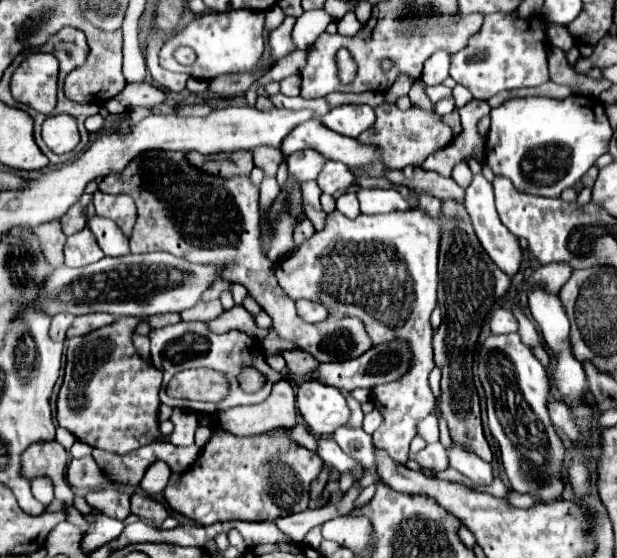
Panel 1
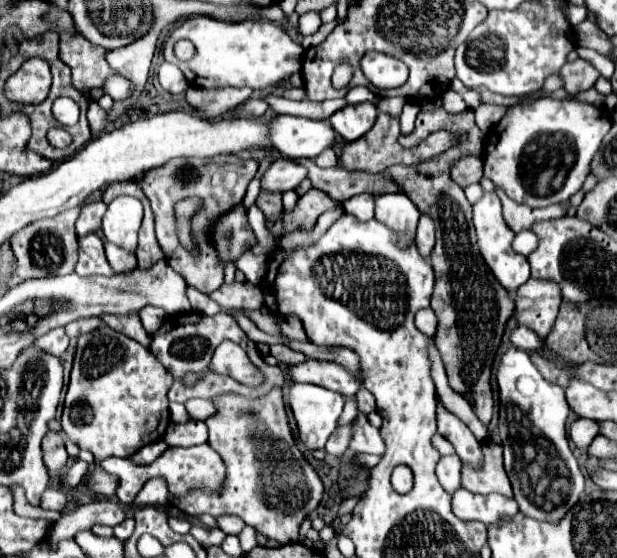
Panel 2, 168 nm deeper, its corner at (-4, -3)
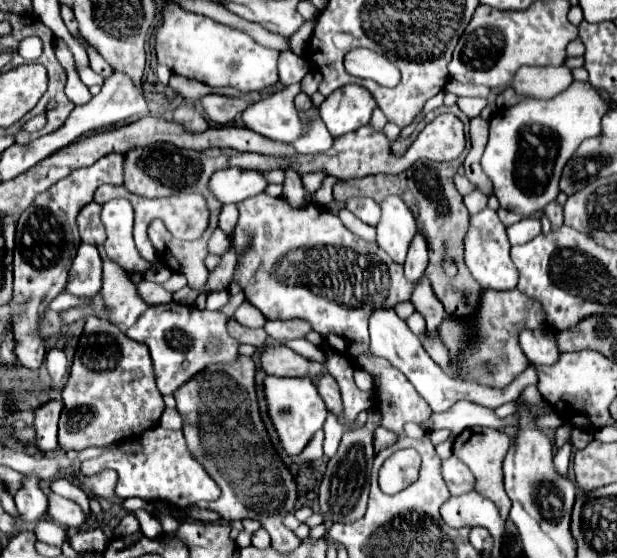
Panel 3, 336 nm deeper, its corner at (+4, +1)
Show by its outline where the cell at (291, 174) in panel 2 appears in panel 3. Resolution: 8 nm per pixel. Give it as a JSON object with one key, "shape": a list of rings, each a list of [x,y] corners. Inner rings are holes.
{"shape":[[[227,168],[217,170],[209,180],[209,192],[221,204],[237,204],[245,198],[251,198],[263,192],[267,180],[257,170],[243,170],[243,168]]]}

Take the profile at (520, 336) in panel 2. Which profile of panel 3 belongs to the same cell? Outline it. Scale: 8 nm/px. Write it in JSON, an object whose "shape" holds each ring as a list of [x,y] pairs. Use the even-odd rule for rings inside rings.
{"shape":[[[523,330],[519,336],[521,350],[531,364],[555,364],[559,360],[559,348],[553,332],[547,330]]]}

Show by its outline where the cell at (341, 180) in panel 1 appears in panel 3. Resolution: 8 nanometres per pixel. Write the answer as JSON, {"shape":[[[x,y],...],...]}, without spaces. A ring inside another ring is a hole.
{"shape":[[[315,116],[309,122],[305,134],[299,136],[299,140],[295,140],[291,146],[301,154],[321,154],[321,152],[327,152],[331,144],[333,144],[333,136],[329,134],[321,116]]]}

